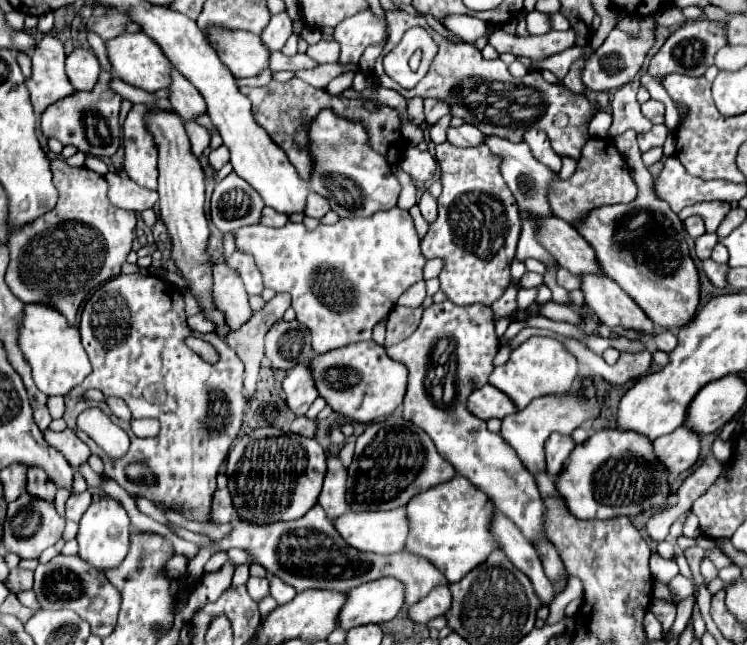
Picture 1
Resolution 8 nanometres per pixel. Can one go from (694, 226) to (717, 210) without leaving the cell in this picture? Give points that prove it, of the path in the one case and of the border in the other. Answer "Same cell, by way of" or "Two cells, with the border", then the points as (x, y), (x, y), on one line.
Two cells, with the border (683, 222), (685, 222), (685, 219), (688, 219), (689, 217), (699, 216), (703, 220), (704, 226), (706, 227), (706, 232)

